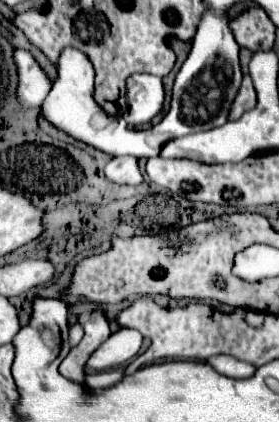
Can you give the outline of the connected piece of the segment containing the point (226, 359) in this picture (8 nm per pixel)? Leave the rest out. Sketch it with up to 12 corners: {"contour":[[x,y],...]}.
{"contour":[[213,355],[207,363],[237,379],[253,375],[251,363],[239,361],[231,355]]}

